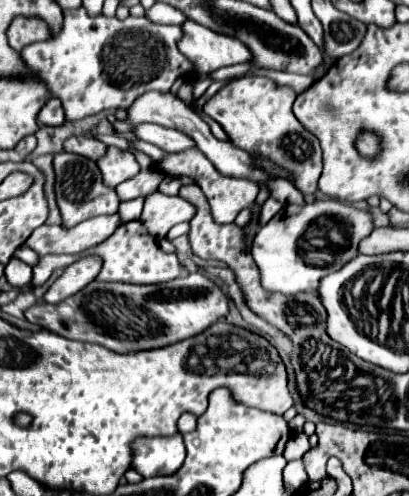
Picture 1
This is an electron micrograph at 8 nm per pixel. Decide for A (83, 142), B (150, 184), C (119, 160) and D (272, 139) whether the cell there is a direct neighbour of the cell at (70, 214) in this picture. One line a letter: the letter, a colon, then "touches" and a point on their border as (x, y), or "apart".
A: touches (79, 154)
B: touches (117, 194)
C: touches (102, 176)
D: apart

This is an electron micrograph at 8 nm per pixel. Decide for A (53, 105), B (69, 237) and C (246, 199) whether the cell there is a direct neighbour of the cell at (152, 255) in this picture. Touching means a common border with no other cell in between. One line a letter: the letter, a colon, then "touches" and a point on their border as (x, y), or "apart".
A: apart
B: touches (105, 240)
C: apart

